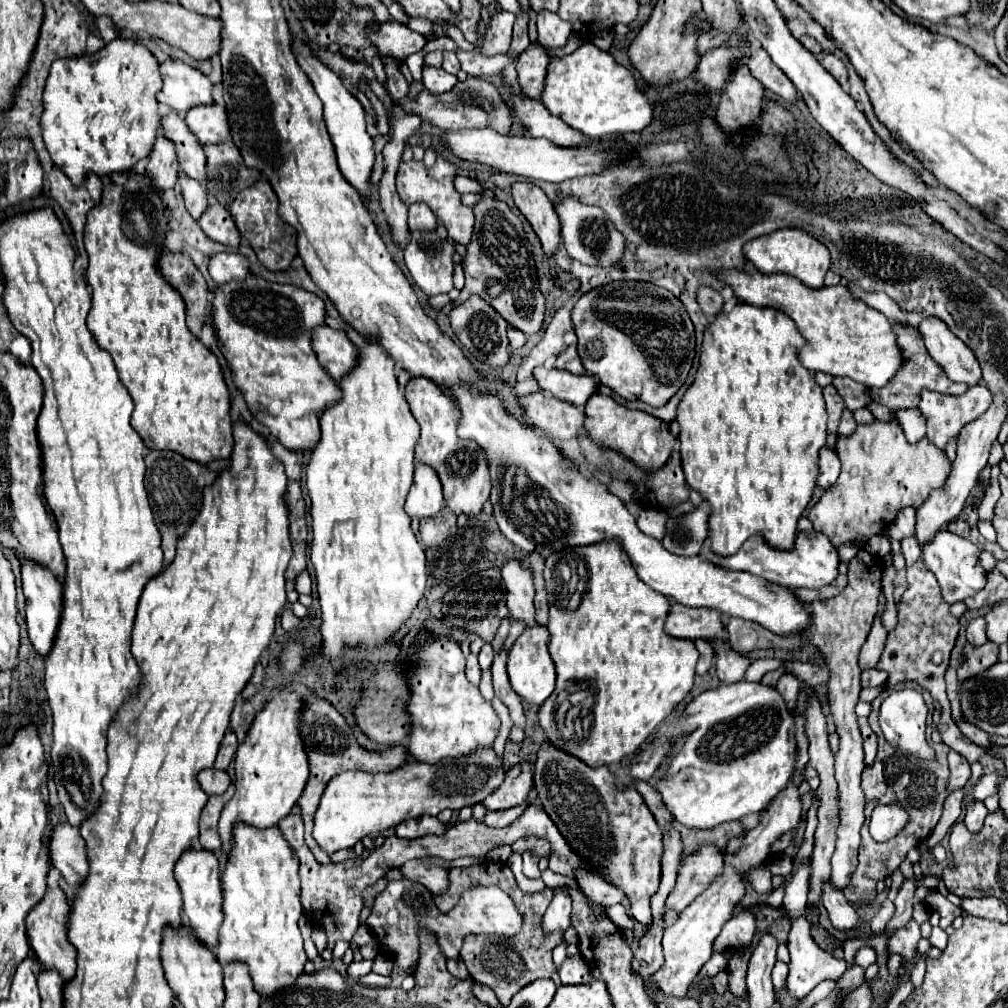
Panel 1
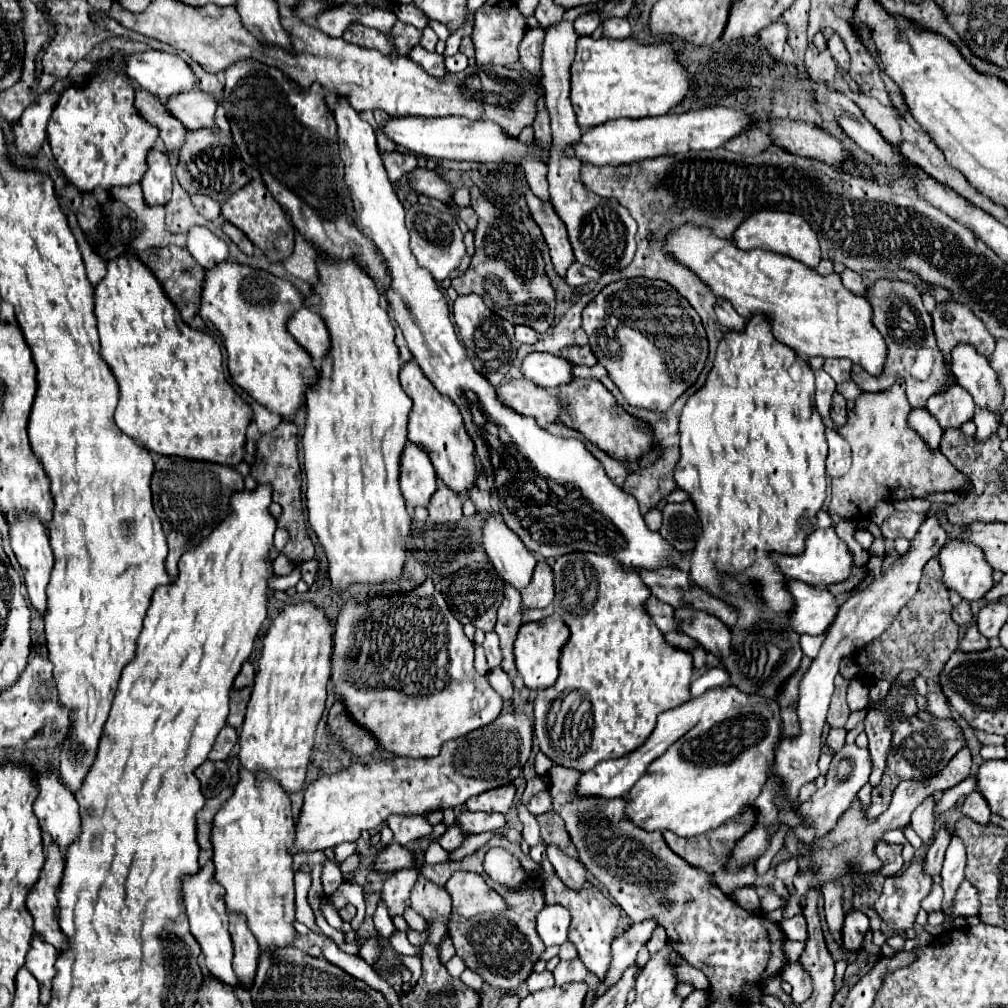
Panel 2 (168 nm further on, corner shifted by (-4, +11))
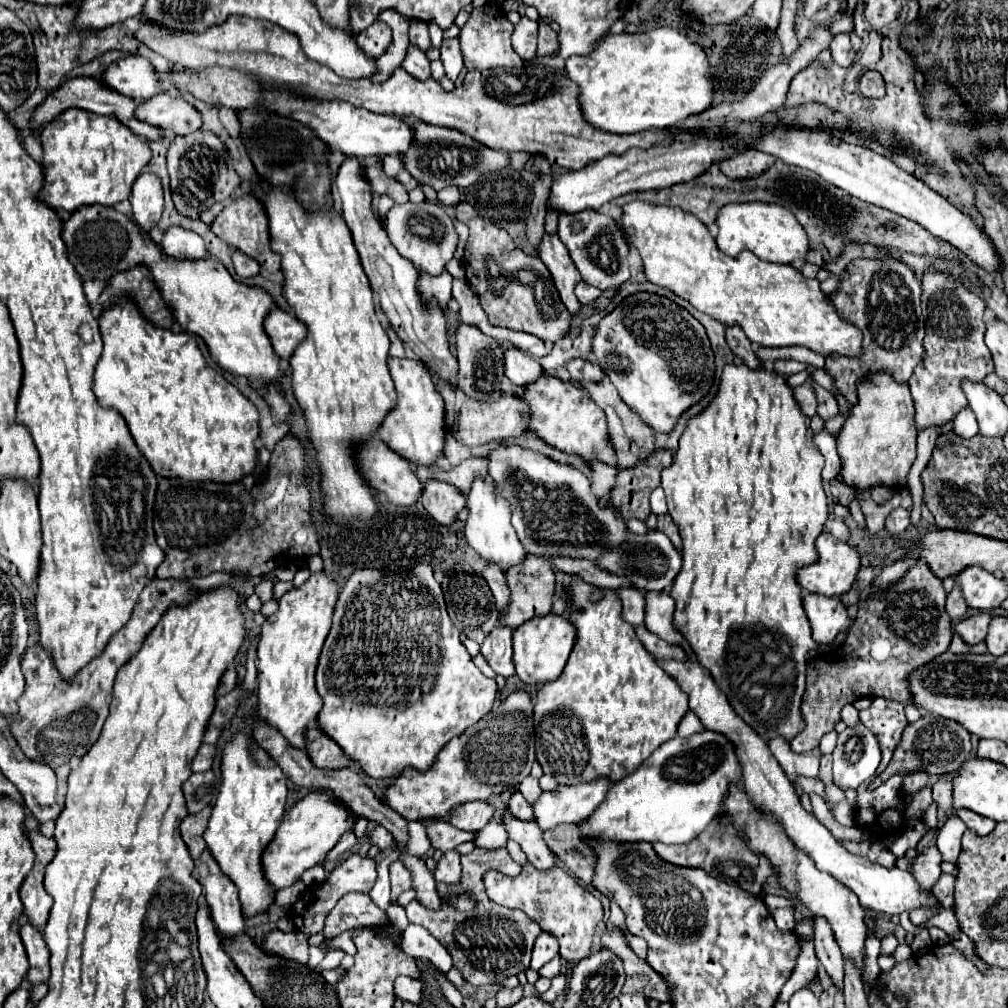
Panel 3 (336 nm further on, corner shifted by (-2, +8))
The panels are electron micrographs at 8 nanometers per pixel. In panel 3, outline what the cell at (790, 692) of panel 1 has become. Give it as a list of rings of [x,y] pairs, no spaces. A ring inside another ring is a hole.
[[[776,736],[774,740],[768,740],[768,748],[770,752],[776,756],[776,760],[780,762],[780,766],[788,772],[788,778],[794,782],[794,778],[798,774],[804,776],[816,776],[818,774],[818,766],[820,766],[820,757],[812,753],[794,754],[794,750],[790,748],[790,744],[780,736]]]

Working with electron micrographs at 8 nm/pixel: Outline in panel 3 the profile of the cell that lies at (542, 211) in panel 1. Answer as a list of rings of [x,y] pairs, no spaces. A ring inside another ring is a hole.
[[[544,232],[538,252],[540,252],[540,260],[546,264],[546,268],[554,278],[554,284],[558,288],[564,306],[570,312],[578,312],[580,302],[574,296],[574,286],[576,282],[580,282],[580,276],[578,270],[574,268],[574,262],[568,256],[568,248],[562,244],[562,240],[556,234]]]

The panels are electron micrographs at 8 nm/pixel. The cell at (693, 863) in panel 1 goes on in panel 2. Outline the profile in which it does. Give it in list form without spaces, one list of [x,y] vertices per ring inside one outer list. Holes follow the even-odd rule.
[[[642,921],[642,923],[632,925],[626,933],[618,935],[616,941],[612,941],[612,965],[608,969],[608,977],[604,977],[604,981],[594,991],[596,999],[604,995],[612,985],[616,985],[616,981],[620,981],[624,969],[628,969],[636,961],[638,949],[646,945],[654,927],[656,927],[654,921]]]

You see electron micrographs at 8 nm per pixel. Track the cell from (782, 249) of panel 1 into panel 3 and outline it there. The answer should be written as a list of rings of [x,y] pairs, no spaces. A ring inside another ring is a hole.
[[[764,202],[728,204],[718,214],[716,224],[720,228],[716,236],[716,244],[724,254],[732,258],[744,250],[750,250],[762,260],[792,264],[792,262],[802,262],[810,250],[806,230],[798,224],[798,220],[788,208],[778,204],[764,204]]]

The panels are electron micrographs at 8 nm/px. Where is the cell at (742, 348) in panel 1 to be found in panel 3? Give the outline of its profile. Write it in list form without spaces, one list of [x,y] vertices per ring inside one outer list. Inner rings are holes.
[[[726,364],[720,380],[720,388],[714,400],[698,416],[688,420],[680,436],[680,448],[674,456],[672,466],[662,470],[662,488],[666,492],[668,512],[678,524],[680,536],[684,540],[684,564],[670,592],[670,596],[676,600],[674,626],[678,626],[678,630],[684,632],[686,640],[692,644],[694,652],[698,654],[700,664],[710,670],[710,674],[714,676],[714,682],[726,694],[726,698],[730,700],[738,716],[748,726],[752,726],[764,740],[770,740],[778,734],[784,736],[786,740],[792,740],[796,732],[802,730],[800,700],[806,686],[806,652],[810,648],[816,648],[816,642],[812,640],[810,624],[802,608],[802,594],[796,582],[796,572],[800,566],[814,562],[818,556],[814,550],[814,540],[822,532],[822,526],[828,516],[826,514],[828,500],[826,500],[826,494],[822,488],[822,476],[820,476],[822,468],[824,468],[824,456],[812,444],[812,430],[808,426],[808,418],[804,416],[800,404],[796,402],[794,388],[788,386],[786,376],[774,372],[772,368],[766,368],[764,364],[760,364],[756,370],[748,368],[746,364]]]

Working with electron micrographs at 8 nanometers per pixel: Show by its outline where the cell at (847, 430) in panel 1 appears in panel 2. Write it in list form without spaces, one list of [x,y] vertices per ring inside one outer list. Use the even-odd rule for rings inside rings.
[[[834,393],[832,395],[830,417],[832,417],[832,421],[834,421],[836,427],[842,427],[846,423],[846,399],[840,393]]]

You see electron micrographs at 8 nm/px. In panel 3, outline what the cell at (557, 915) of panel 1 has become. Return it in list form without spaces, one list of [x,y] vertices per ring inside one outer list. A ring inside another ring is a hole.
[[[540,932],[540,936],[534,942],[534,950],[532,950],[532,962],[530,968],[532,970],[540,970],[548,960],[552,960],[554,956],[558,956],[558,940],[550,934],[550,932]]]

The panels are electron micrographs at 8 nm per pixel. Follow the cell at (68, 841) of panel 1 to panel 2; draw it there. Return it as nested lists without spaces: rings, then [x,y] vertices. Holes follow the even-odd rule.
[[[36,773],[34,785],[38,785],[34,815],[38,817],[40,829],[50,833],[60,849],[66,849],[80,835],[80,815],[78,815],[78,803],[74,799],[74,793],[54,773]]]

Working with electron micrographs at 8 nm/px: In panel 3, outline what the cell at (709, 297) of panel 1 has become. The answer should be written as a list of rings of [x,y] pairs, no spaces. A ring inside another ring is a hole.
[[[738,324],[726,326],[726,342],[728,342],[730,350],[732,350],[740,360],[744,360],[744,364],[748,364],[750,368],[756,368],[756,366],[760,364],[758,358],[756,358],[754,352],[752,352],[750,340],[746,338],[746,334],[742,332],[742,328],[740,328]]]

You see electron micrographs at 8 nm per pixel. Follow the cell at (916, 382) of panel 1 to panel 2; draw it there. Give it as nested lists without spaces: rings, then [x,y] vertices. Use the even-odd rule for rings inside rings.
[[[878,279],[864,293],[874,311],[874,325],[886,341],[888,355],[884,369],[878,377],[872,377],[868,371],[860,369],[860,365],[852,365],[852,381],[862,391],[884,391],[896,383],[896,379],[904,379],[908,403],[912,407],[926,407],[930,395],[934,395],[944,381],[948,379],[948,371],[944,367],[944,359],[936,347],[932,319],[922,305],[920,291],[906,281],[898,279]]]

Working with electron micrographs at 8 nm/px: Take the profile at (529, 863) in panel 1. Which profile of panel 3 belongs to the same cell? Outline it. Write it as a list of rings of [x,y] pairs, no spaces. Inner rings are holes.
[[[516,790],[508,802],[508,810],[514,818],[522,820],[522,822],[534,822],[534,812],[532,812],[532,806],[526,804],[524,796]]]

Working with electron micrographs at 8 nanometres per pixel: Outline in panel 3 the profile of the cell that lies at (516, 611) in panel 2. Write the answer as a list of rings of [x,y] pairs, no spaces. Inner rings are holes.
[[[488,564],[482,570],[482,576],[486,578],[486,582],[488,582],[488,586],[496,598],[496,608],[498,608],[498,614],[502,618],[510,606],[510,588],[506,584],[506,574],[500,568],[494,568],[494,564]]]

